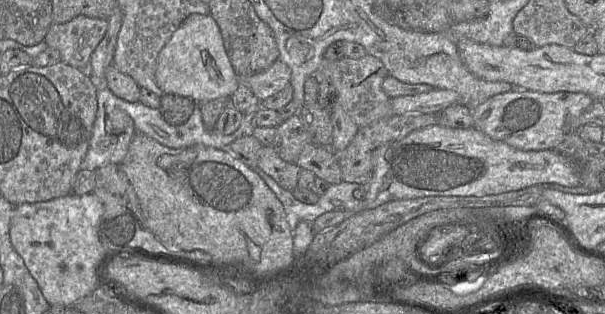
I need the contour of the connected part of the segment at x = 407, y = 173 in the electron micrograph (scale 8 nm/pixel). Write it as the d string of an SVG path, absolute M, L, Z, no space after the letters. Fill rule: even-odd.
M439 124L415 130L402 139L385 143L373 152L373 176L367 196L360 203L361 211L374 209L396 200L428 196L498 195L537 184L554 183L565 187L579 187L580 178L574 167L553 149L523 151L501 141L495 141L475 128L457 129Z

